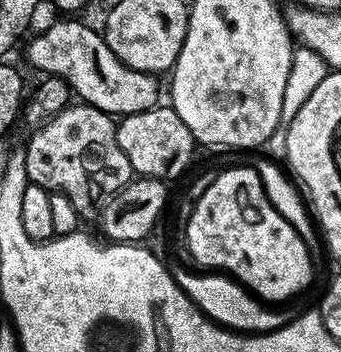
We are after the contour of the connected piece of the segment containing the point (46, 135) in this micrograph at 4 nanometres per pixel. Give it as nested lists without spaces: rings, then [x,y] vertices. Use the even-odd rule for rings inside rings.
[[[71,103],[61,109],[55,117],[50,118],[44,125],[33,130],[30,142],[26,145],[26,179],[31,185],[55,193],[68,191],[68,195],[100,195],[104,191],[114,194],[121,191],[135,176],[134,168],[128,163],[128,155],[120,151],[118,142],[118,126],[111,114],[100,111],[85,103]]]

